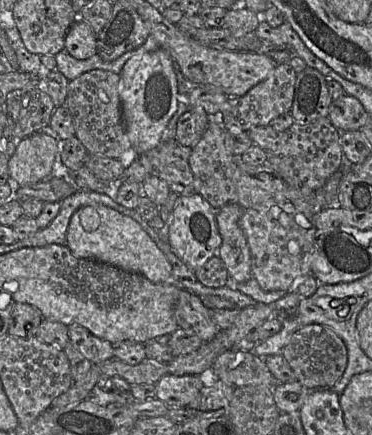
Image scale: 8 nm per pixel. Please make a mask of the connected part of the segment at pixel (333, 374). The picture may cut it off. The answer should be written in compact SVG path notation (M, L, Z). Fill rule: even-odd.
M307 325L293 334L282 352L296 379L309 390L331 389L343 376L348 364L348 351L344 341L329 327Z

